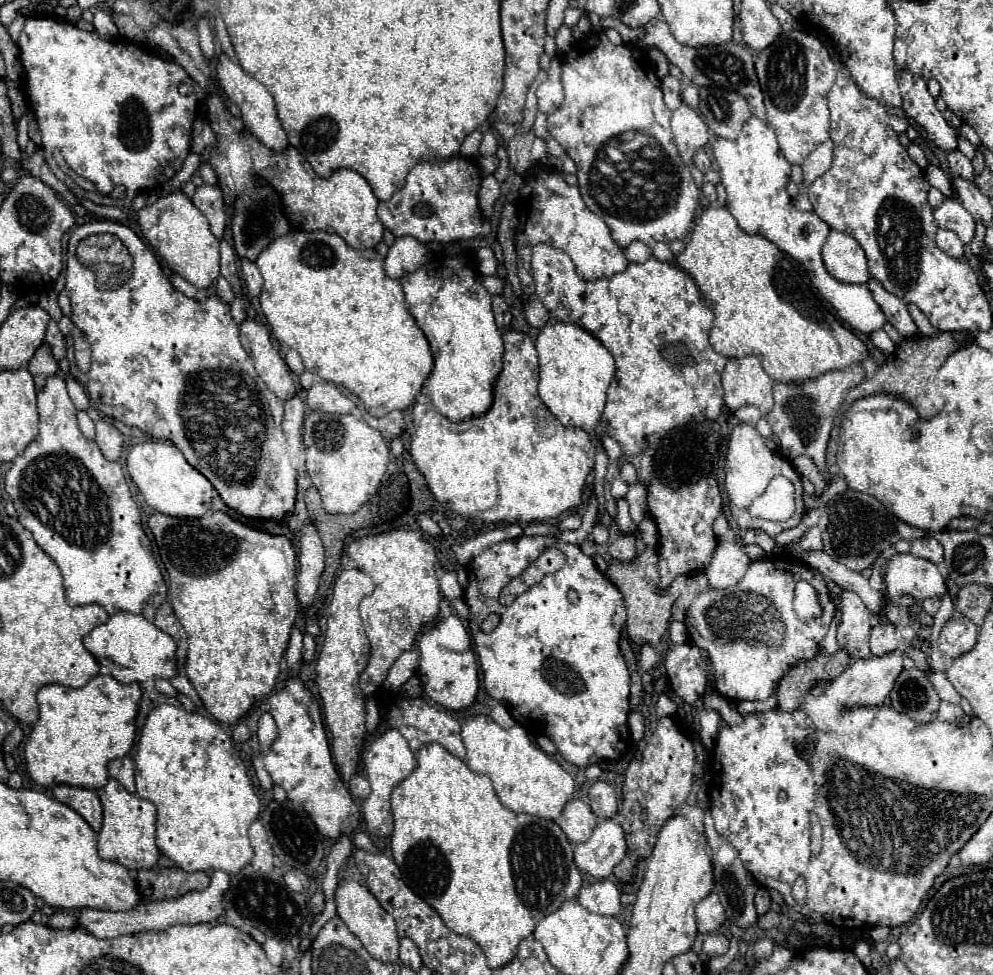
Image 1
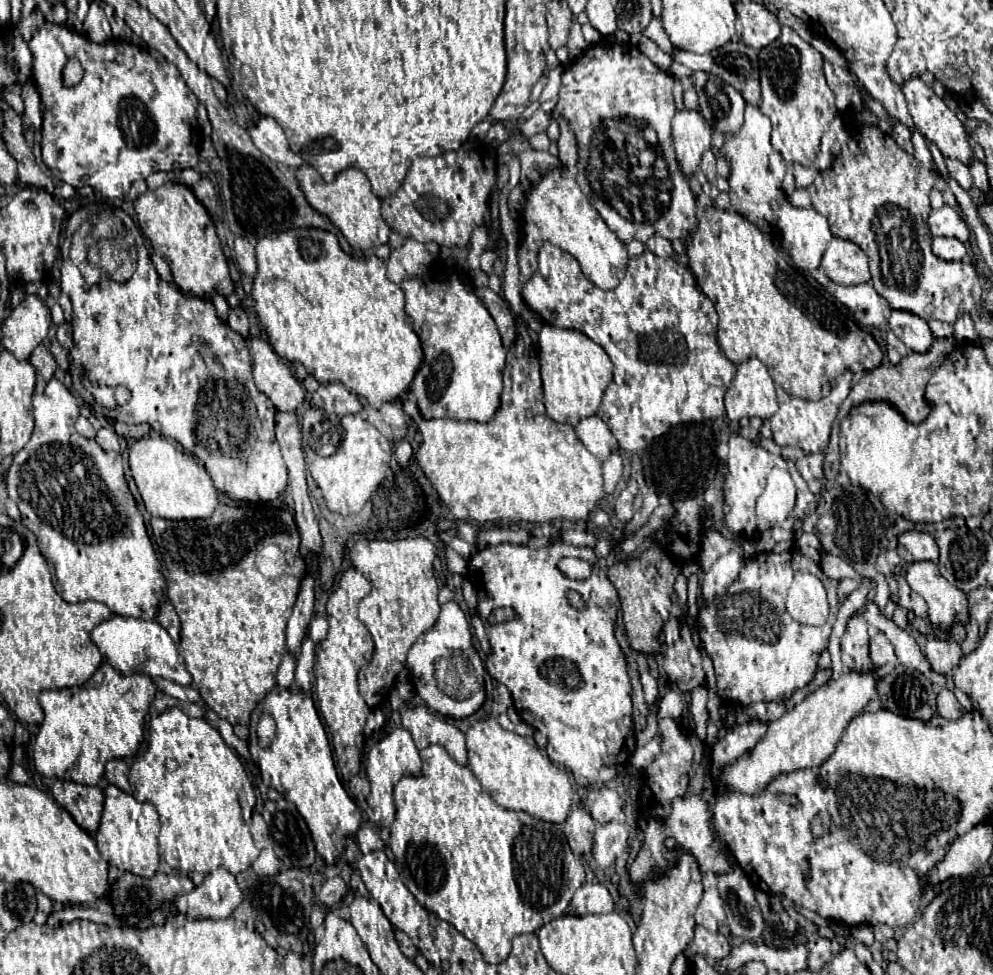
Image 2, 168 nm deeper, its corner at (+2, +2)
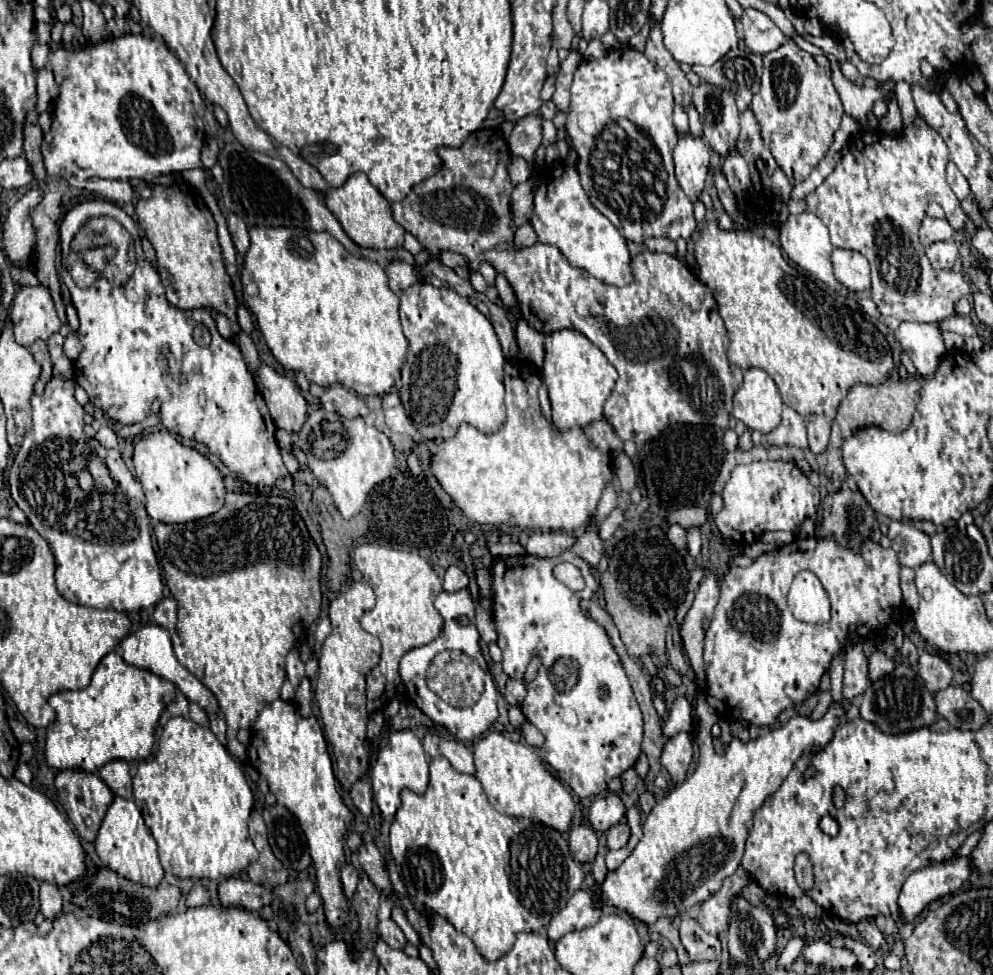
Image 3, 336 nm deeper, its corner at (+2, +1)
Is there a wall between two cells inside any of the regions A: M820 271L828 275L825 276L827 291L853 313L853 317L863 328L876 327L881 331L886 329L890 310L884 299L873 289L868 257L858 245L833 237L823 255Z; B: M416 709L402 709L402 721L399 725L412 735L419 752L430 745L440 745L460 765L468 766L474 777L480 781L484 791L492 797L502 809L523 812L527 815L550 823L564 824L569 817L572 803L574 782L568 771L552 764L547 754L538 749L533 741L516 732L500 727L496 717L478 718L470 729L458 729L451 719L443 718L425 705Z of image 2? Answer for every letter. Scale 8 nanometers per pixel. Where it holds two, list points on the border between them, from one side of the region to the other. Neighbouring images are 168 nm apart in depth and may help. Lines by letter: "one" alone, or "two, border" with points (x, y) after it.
A: two, border (826, 279), (828, 278), (844, 285), (870, 282)
B: two, border (465, 731), (464, 738), (468, 765)

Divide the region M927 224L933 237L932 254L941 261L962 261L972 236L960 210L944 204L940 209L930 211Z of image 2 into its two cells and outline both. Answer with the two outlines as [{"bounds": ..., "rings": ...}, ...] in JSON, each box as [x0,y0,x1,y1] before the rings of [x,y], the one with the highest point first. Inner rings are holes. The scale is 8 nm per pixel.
[{"bounds":[927,204,972,245],"rings":[[[947,204],[937,210],[931,210],[927,217],[928,230],[932,237],[950,237],[958,239],[961,243],[970,245],[972,236],[970,228],[966,225],[958,208]]]},{"bounds":[931,237,968,261],"rings":[[[934,237],[931,242],[931,251],[941,261],[962,261],[967,255],[968,245],[961,243],[958,239],[950,237]]]}]

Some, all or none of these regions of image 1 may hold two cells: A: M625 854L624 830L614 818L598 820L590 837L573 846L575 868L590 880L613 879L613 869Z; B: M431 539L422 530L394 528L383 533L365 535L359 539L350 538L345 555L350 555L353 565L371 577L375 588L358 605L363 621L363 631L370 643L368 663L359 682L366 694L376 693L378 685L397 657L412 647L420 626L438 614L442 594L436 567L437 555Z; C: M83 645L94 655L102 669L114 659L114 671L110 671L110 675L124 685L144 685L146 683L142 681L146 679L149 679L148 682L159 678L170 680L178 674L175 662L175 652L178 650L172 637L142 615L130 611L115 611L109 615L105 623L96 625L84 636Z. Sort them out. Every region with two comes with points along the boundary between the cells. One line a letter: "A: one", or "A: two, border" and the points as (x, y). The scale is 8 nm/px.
A: one
B: one
C: one

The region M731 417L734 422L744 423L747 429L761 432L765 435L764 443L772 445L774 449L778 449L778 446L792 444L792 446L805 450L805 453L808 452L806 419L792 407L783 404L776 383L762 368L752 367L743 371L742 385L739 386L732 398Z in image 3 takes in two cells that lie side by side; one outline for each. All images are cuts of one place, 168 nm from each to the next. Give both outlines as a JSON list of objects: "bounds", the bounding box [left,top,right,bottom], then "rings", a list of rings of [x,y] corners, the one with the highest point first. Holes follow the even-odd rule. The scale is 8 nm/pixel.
[{"bounds":[731,367,784,435],"rings":[[[752,367],[743,371],[742,385],[739,386],[732,398],[731,417],[734,422],[744,423],[747,429],[757,430],[766,435],[780,424],[784,405],[778,387],[776,387],[776,383],[774,383],[771,376],[762,368]]]},{"bounds":[764,405,808,453],"rings":[[[784,405],[780,424],[772,432],[765,435],[764,443],[772,445],[774,449],[778,449],[778,446],[792,444],[792,446],[798,446],[798,448],[805,450],[805,453],[808,452],[806,419],[792,407]]]}]

